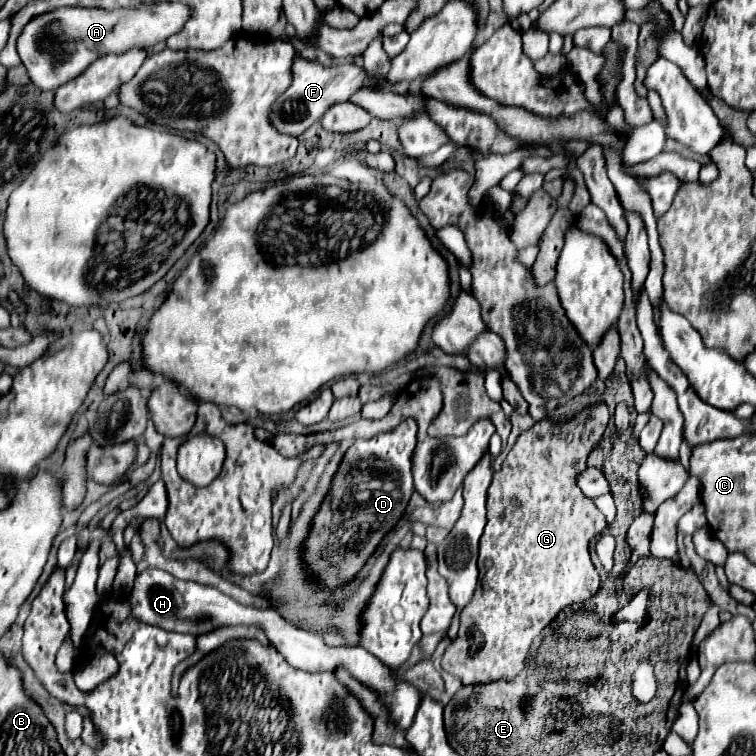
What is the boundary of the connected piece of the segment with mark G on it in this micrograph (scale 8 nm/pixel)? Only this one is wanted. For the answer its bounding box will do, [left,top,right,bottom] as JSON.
[442,404,608,684]

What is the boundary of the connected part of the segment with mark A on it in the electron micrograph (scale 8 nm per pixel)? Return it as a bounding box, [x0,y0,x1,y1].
[18,2,192,90]

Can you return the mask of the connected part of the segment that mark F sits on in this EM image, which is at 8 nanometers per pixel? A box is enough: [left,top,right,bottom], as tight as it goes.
[270,56,366,138]

